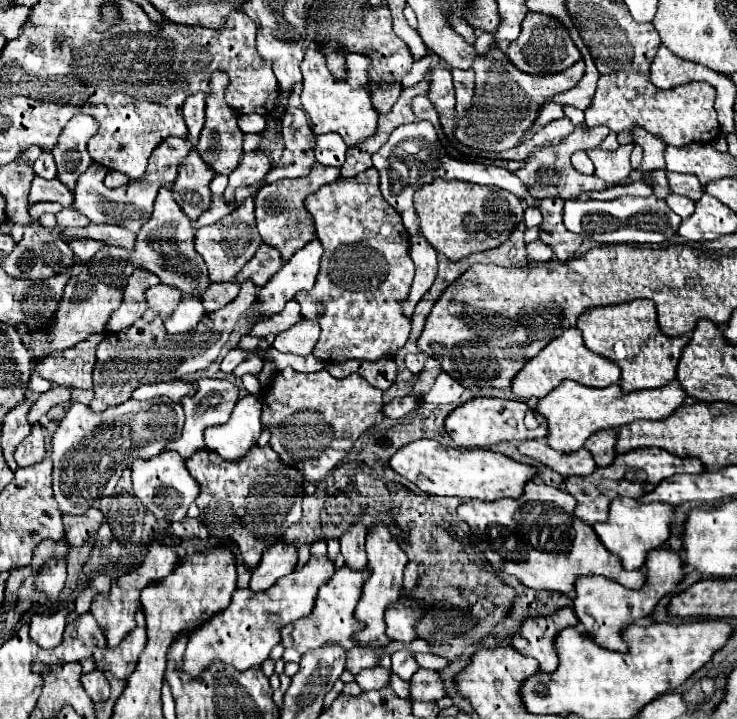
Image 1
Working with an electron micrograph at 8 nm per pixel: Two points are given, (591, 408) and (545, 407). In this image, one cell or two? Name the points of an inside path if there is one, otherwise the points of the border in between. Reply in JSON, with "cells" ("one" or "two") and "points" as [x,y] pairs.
{"cells":"one","points":[[568,403]]}

